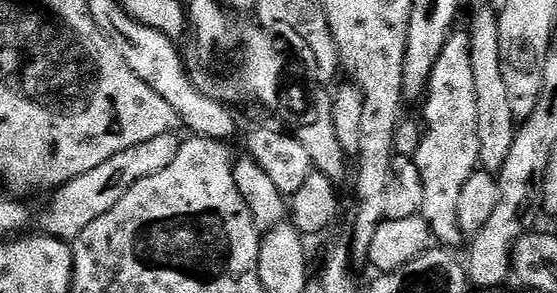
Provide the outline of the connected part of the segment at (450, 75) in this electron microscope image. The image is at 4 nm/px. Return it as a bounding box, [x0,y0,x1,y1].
[413,31,480,250]

